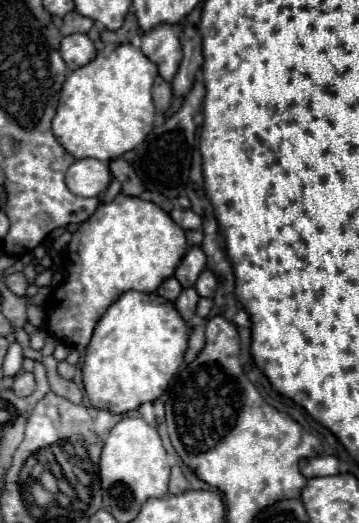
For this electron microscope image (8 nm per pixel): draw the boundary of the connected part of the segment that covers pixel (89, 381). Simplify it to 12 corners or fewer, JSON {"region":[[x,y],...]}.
{"region":[[126,292],[96,324],[86,396],[112,414],[158,400],[188,348],[158,294]]}

